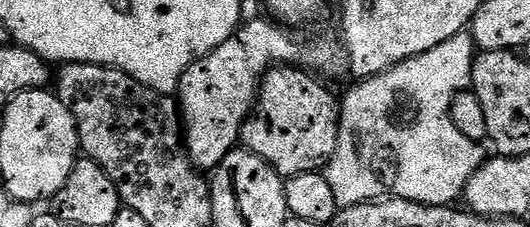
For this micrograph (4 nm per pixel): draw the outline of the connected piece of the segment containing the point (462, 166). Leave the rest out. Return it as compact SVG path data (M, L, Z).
M462 32L451 36L451 40L443 40L431 52L423 52L419 56L411 56L399 64L395 64L389 70L384 70L382 74L375 74L372 78L366 78L358 81L354 90L349 90L339 102L339 121L337 124L337 147L335 152L326 161L323 168L325 179L334 193L335 202L338 209L343 207L353 207L355 204L365 202L380 201L382 198L402 198L418 202L424 206L453 206L454 203L462 197L465 186L471 180L473 173L479 169L482 162L486 161L487 154L481 151L482 147L475 140L467 140L459 128L455 128L454 122L451 121L451 100L459 92L470 89L473 85L473 59L477 57L479 47L473 41L472 33Z

